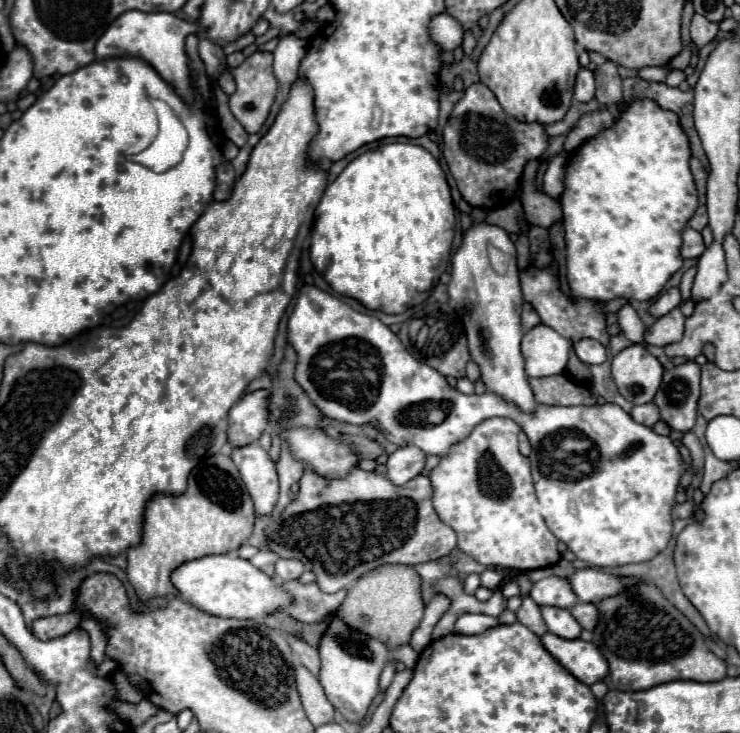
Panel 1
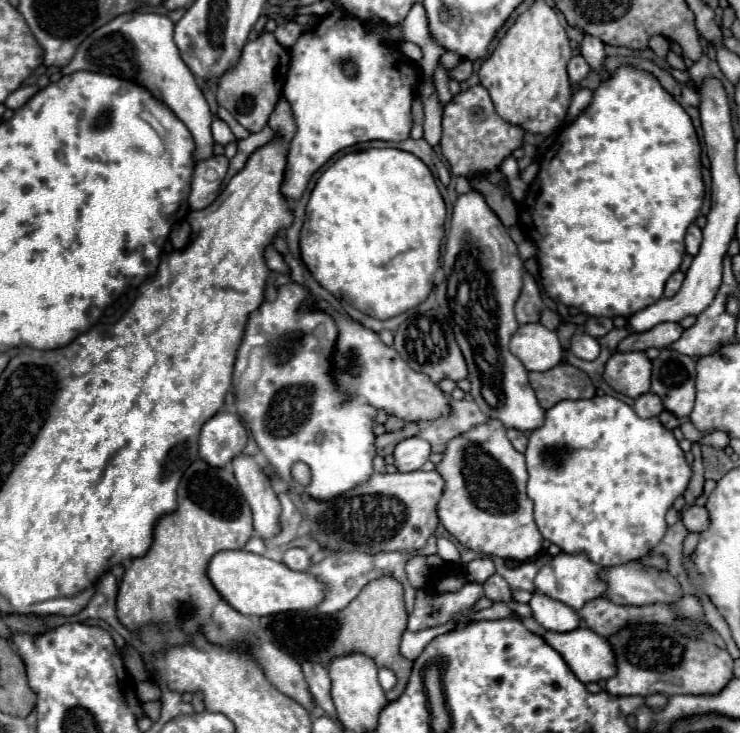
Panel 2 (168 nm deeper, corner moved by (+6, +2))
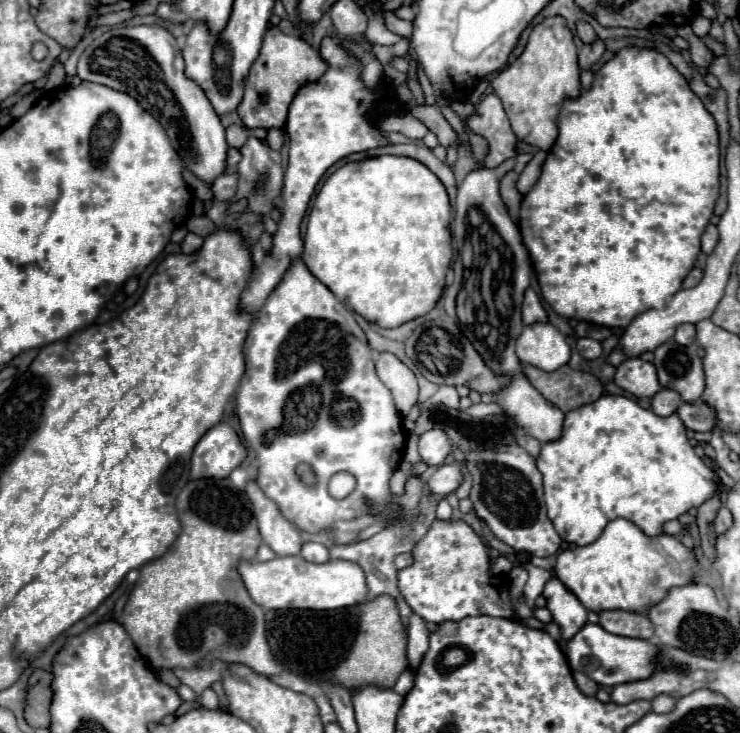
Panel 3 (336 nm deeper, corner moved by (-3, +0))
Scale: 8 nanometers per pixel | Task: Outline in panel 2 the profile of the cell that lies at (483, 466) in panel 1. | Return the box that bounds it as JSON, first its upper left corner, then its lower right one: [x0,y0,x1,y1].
[437,420,543,560]

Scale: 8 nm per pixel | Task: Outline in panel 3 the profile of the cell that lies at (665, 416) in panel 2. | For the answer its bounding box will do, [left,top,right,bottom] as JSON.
[676,402,716,432]

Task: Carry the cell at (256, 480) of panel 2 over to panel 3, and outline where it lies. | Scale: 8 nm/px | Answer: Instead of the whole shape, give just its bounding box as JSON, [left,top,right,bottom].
[246,480,302,556]

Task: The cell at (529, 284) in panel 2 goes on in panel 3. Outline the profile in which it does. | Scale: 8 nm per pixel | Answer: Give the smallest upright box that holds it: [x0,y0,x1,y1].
[522,288,548,324]

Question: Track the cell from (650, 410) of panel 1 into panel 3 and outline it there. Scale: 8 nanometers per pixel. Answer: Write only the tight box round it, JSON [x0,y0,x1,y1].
[652,390,682,416]

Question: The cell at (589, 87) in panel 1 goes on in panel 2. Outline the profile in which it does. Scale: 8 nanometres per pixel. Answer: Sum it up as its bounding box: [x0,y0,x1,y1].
[567,56,589,84]

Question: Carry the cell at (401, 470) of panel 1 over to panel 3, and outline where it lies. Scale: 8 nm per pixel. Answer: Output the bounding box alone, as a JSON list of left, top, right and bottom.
[418,430,452,466]

